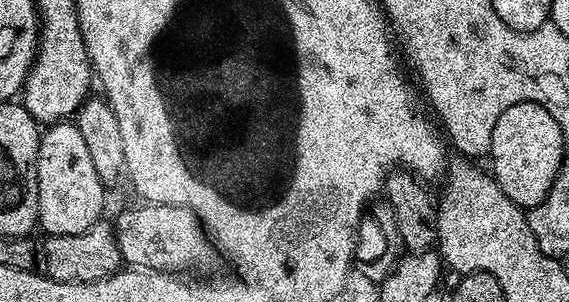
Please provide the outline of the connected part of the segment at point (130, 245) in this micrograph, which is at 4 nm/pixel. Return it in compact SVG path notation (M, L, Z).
M155 203L141 204L141 209L128 209L120 213L114 220L116 242L120 248L123 264L135 267L140 271L155 271L157 273L174 273L188 275L191 269L208 269L218 258L218 249L209 232L186 207L181 205L158 205Z

